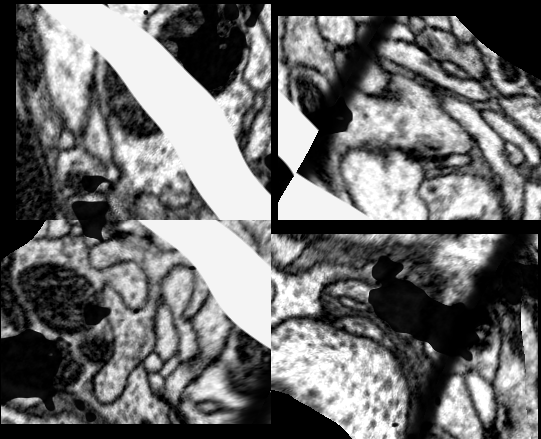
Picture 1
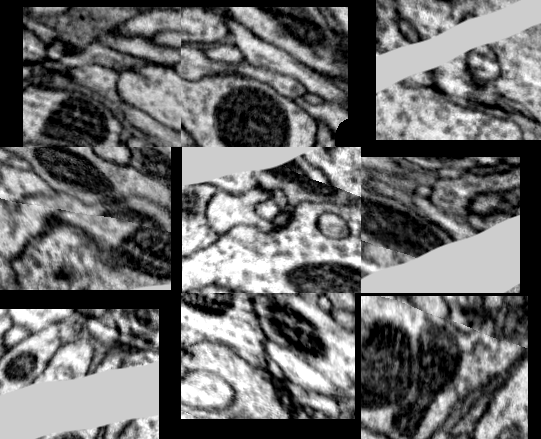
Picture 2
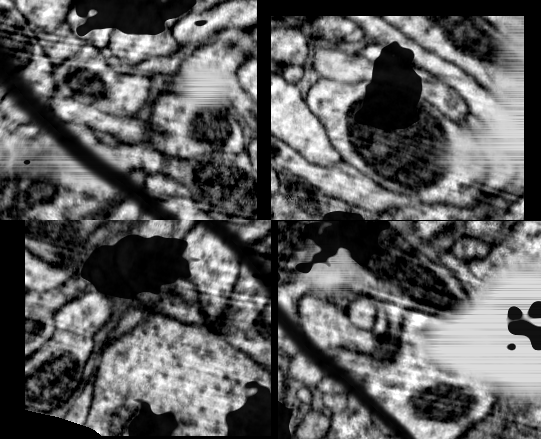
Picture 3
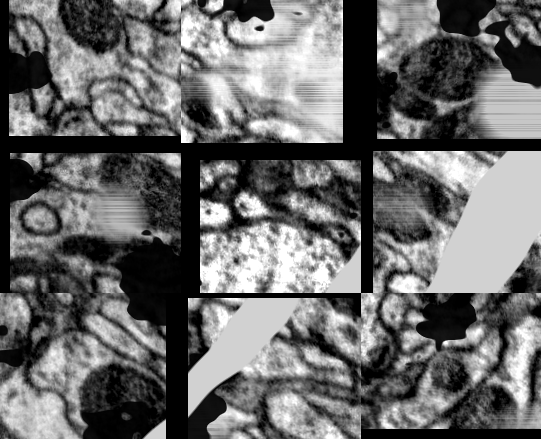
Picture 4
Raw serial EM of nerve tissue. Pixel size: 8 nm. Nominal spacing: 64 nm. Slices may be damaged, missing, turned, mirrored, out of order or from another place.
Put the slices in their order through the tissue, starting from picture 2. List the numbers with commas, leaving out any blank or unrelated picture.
2, 3, 1, 4

